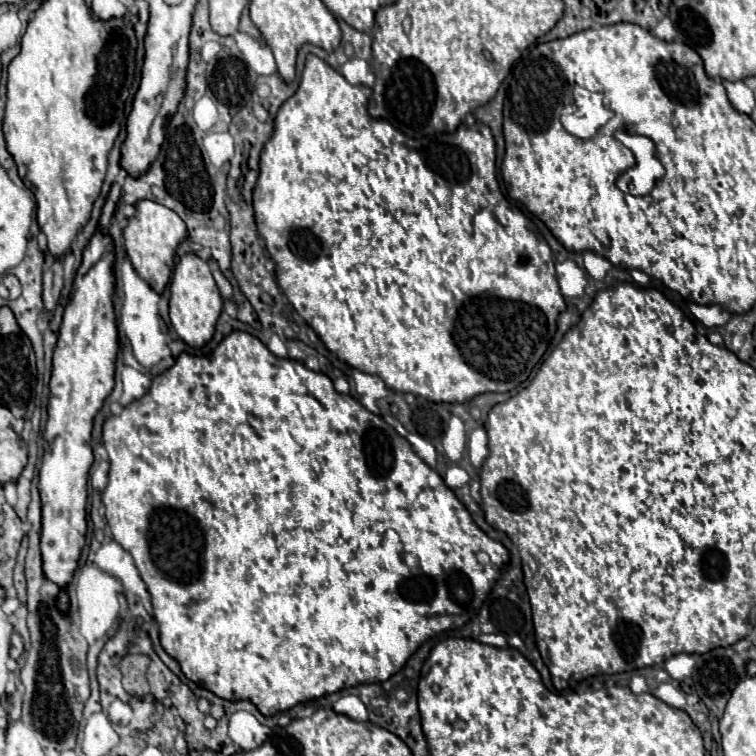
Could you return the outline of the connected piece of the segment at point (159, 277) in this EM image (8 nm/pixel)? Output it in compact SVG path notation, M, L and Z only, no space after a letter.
M142 200L136 204L136 214L130 218L124 230L124 246L134 270L142 280L146 280L152 286L154 292L162 294L166 284L170 282L176 248L186 236L186 224L174 210L150 200Z

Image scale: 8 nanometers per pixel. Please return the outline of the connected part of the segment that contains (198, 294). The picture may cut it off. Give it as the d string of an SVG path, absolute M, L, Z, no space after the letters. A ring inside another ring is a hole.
M196 254L182 256L178 266L174 268L174 276L170 284L170 322L178 338L192 348L202 348L208 340L212 340L216 332L216 322L222 314L222 306L224 300L212 278L208 262L200 260Z

